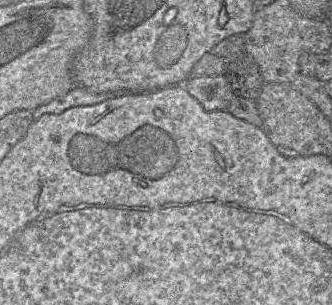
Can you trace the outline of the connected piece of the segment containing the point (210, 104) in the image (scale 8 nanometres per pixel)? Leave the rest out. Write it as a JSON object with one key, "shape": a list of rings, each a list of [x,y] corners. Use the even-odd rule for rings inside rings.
{"shape":[[[225,74],[189,78],[184,84],[207,111],[227,111],[235,94]]]}

